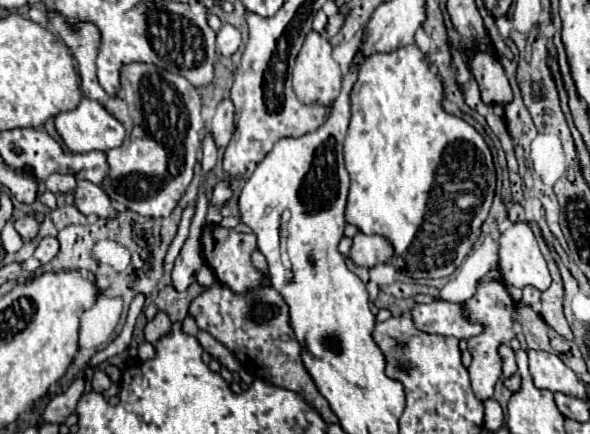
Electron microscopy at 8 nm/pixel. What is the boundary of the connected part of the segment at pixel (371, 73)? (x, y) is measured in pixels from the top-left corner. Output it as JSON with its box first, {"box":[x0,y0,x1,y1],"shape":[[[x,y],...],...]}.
{"box":[345,44,497,280],"shape":[[[409,44],[409,46],[389,52],[389,54],[373,54],[369,58],[363,58],[361,68],[359,68],[359,80],[355,82],[353,92],[351,92],[351,122],[349,122],[349,130],[347,130],[347,138],[345,138],[345,166],[351,176],[351,188],[349,188],[347,208],[345,208],[345,222],[353,224],[363,234],[379,234],[379,236],[387,238],[387,242],[395,250],[395,256],[391,258],[391,266],[395,266],[397,270],[401,270],[403,274],[407,274],[413,280],[447,278],[461,266],[461,262],[479,242],[481,226],[489,214],[489,208],[491,208],[493,196],[495,196],[495,182],[497,182],[495,166],[493,166],[493,158],[491,158],[491,152],[489,152],[483,136],[465,120],[461,120],[453,114],[447,114],[441,108],[441,100],[443,100],[441,80],[435,72],[429,70],[425,54],[415,44]]]}

